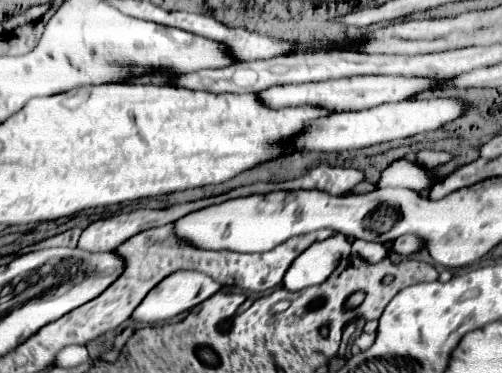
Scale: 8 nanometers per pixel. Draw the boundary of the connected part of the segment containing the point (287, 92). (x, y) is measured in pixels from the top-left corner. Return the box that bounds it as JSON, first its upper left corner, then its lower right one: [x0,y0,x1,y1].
[258,76,440,112]

